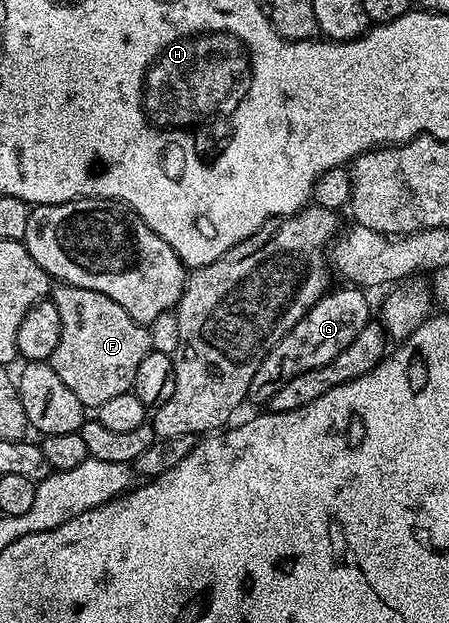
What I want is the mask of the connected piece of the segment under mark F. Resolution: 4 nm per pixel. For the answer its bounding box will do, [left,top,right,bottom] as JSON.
[48,282,152,408]

